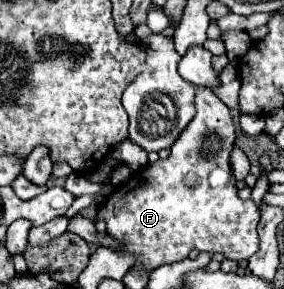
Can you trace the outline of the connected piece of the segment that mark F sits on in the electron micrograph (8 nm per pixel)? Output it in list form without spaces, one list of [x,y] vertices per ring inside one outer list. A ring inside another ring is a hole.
[[[196,88],[194,98],[196,114],[192,122],[182,130],[178,140],[172,144],[172,152],[166,160],[158,160],[148,164],[144,170],[136,172],[126,184],[114,188],[114,192],[106,198],[100,206],[94,222],[106,222],[106,232],[122,244],[116,248],[118,254],[136,254],[134,268],[142,268],[152,272],[164,264],[180,262],[188,258],[192,250],[210,252],[210,254],[224,254],[228,260],[248,260],[258,250],[258,234],[256,226],[260,220],[258,206],[254,200],[242,200],[238,196],[236,178],[230,168],[230,154],[236,142],[236,128],[230,116],[228,106],[210,90],[210,88]]]

